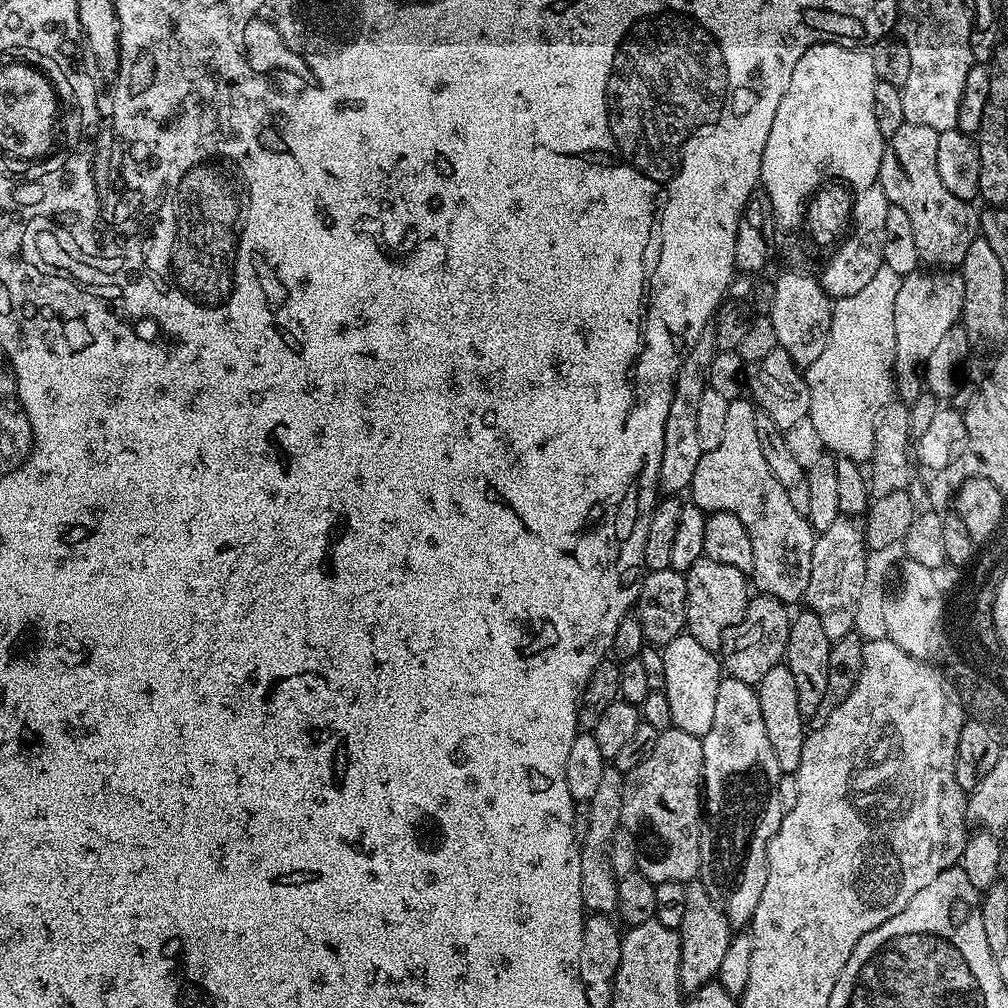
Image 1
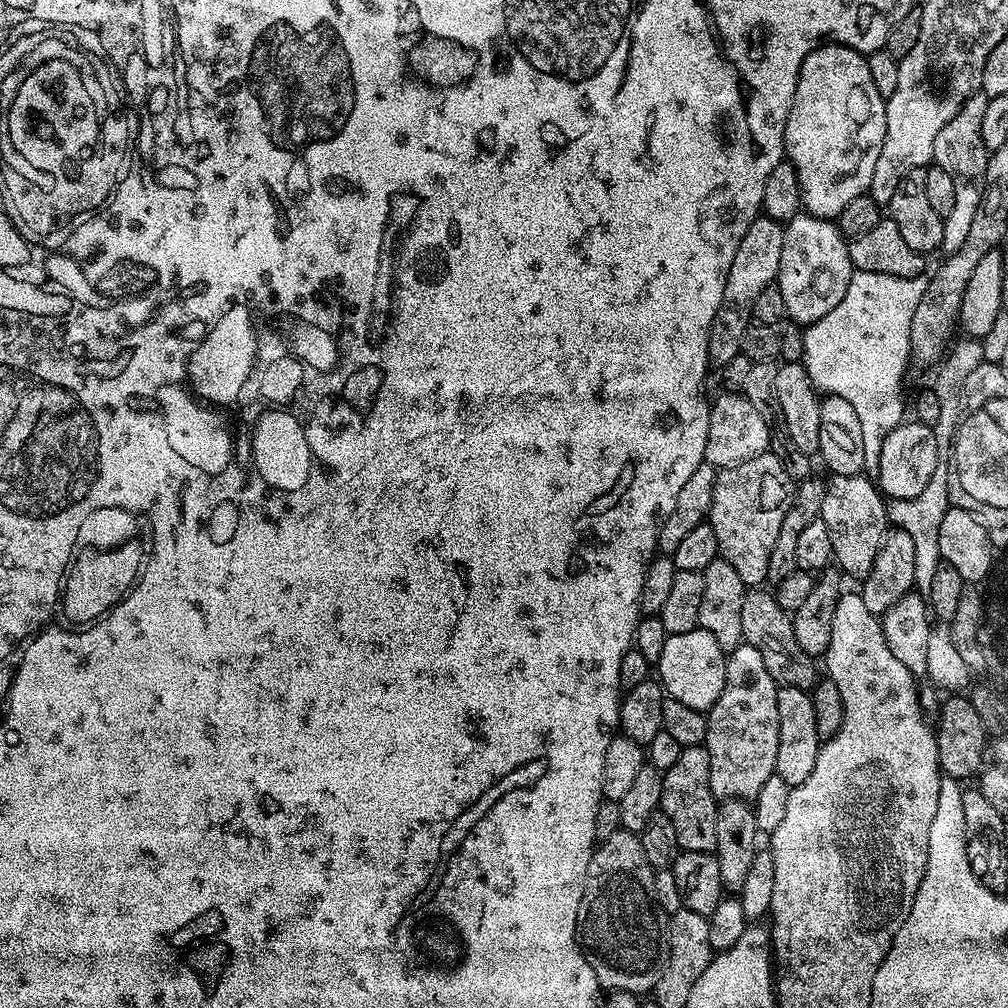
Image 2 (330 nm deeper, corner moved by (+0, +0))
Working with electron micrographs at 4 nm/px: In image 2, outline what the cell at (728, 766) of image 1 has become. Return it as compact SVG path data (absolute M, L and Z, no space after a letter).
M741 642L733 652L727 653L726 659L728 665L726 666L726 686L722 690L722 694L718 698L718 702L714 702L714 706L708 709L706 715L708 717L708 729L706 730L706 738L704 744L708 750L708 757L710 758L710 782L708 789L712 791L713 797L720 800L747 800L749 802L755 801L758 790L762 790L762 785L765 784L766 778L770 778L776 774L776 759L778 758L778 698L776 697L777 682L770 674L770 670L764 661L764 655L760 653L754 646Z

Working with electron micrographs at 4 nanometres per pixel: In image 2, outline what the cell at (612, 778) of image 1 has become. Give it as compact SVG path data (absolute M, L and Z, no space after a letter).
M618 831L597 843L586 874L582 902L578 906L578 943L590 962L601 989L614 992L651 993L668 962L669 913L658 906L654 894L656 872L648 863L642 842L635 832Z

